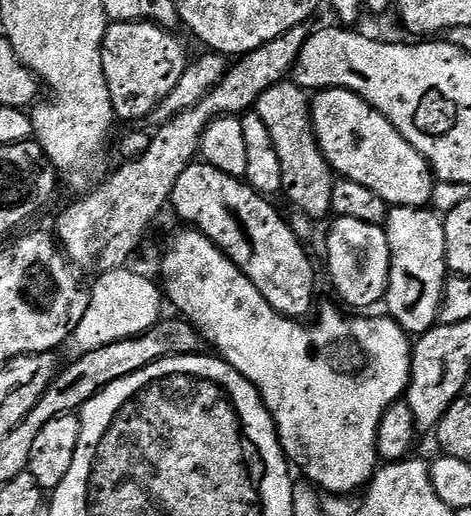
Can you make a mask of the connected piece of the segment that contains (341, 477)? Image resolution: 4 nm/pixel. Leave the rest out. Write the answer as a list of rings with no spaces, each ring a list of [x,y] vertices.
[[[182,228],[182,231],[167,244],[166,250],[167,254],[162,258],[162,278],[160,277],[160,282],[164,287],[164,294],[168,299],[169,305],[171,302],[178,309],[175,311],[185,318],[187,322],[191,322],[207,343],[214,342],[215,348],[219,350],[215,351],[221,355],[224,361],[232,368],[236,368],[236,372],[244,375],[257,388],[258,393],[262,396],[262,403],[268,407],[270,415],[274,418],[274,424],[278,427],[278,439],[282,445],[282,451],[286,453],[287,459],[297,469],[299,466],[327,495],[350,496],[356,492],[353,490],[359,489],[358,491],[361,491],[363,487],[374,479],[374,471],[380,465],[378,457],[380,420],[384,416],[384,412],[388,412],[391,404],[399,401],[405,395],[406,387],[410,384],[412,342],[408,337],[407,331],[402,329],[402,323],[395,322],[393,317],[390,316],[381,316],[382,318],[354,316],[358,318],[342,319],[340,315],[334,314],[331,318],[324,319],[322,326],[302,326],[306,324],[299,324],[293,318],[286,318],[283,314],[277,314],[268,304],[268,300],[264,300],[264,296],[260,296],[256,284],[252,284],[252,280],[248,280],[248,276],[244,276],[244,272],[240,272],[240,268],[236,268],[236,264],[232,264],[232,260],[228,260],[228,256],[224,256],[222,250],[217,250],[212,244],[212,240],[208,240],[208,236],[204,236],[198,230]]]

